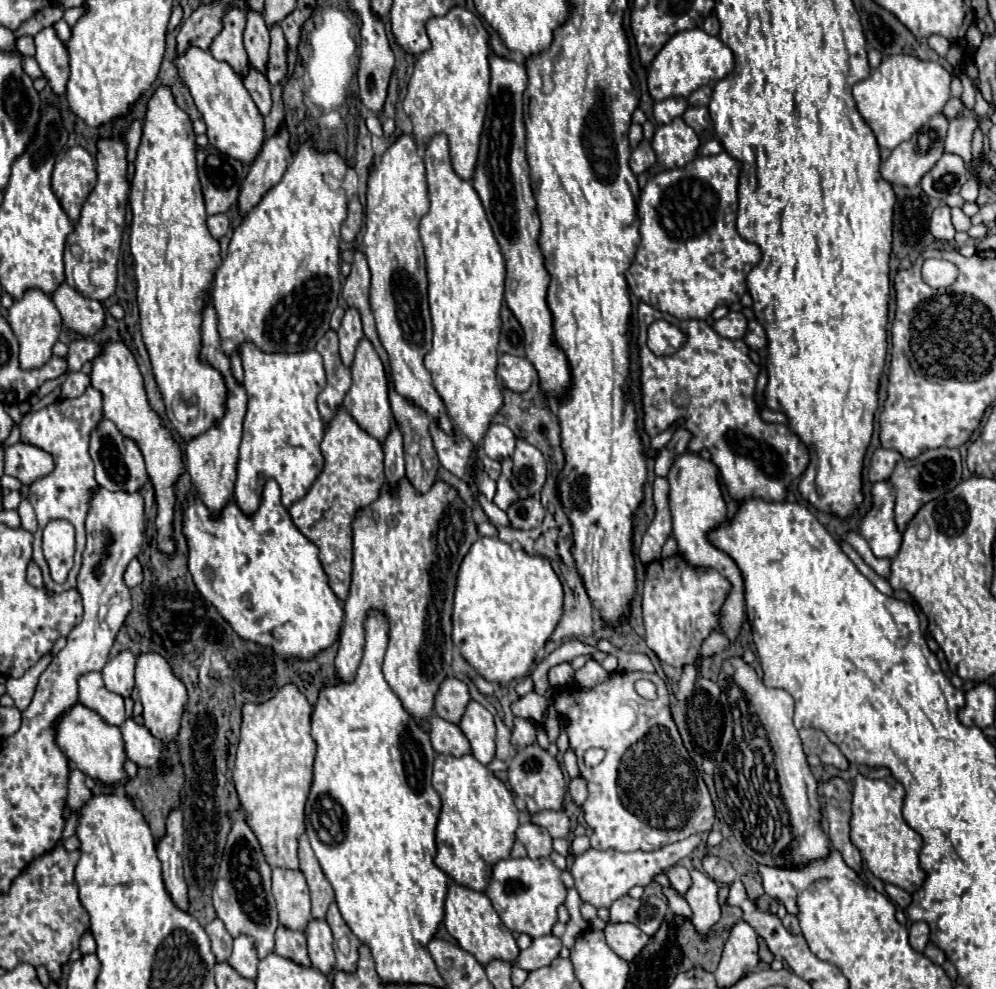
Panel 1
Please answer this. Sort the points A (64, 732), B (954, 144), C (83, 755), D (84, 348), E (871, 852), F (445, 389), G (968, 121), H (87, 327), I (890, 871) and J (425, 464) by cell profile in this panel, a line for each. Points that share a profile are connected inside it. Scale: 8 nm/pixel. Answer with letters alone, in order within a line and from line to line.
A C
B G
D
E I
F
H
J

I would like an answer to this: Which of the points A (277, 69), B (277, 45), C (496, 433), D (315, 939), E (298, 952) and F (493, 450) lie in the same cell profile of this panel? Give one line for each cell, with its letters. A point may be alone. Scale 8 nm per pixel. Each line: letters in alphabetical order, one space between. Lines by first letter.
A B
C F
D
E

